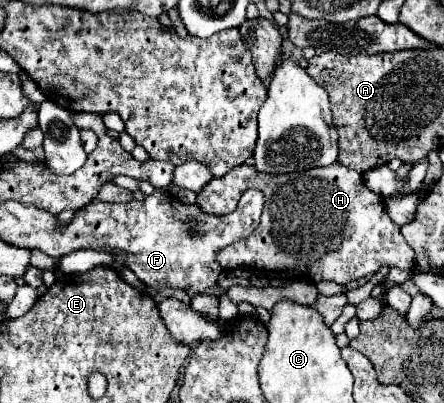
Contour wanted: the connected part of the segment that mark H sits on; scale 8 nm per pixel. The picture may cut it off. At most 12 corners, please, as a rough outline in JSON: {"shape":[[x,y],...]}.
{"shape":[[239,165],[197,203],[265,195],[223,269],[349,283],[413,269],[413,249],[361,173]]}

